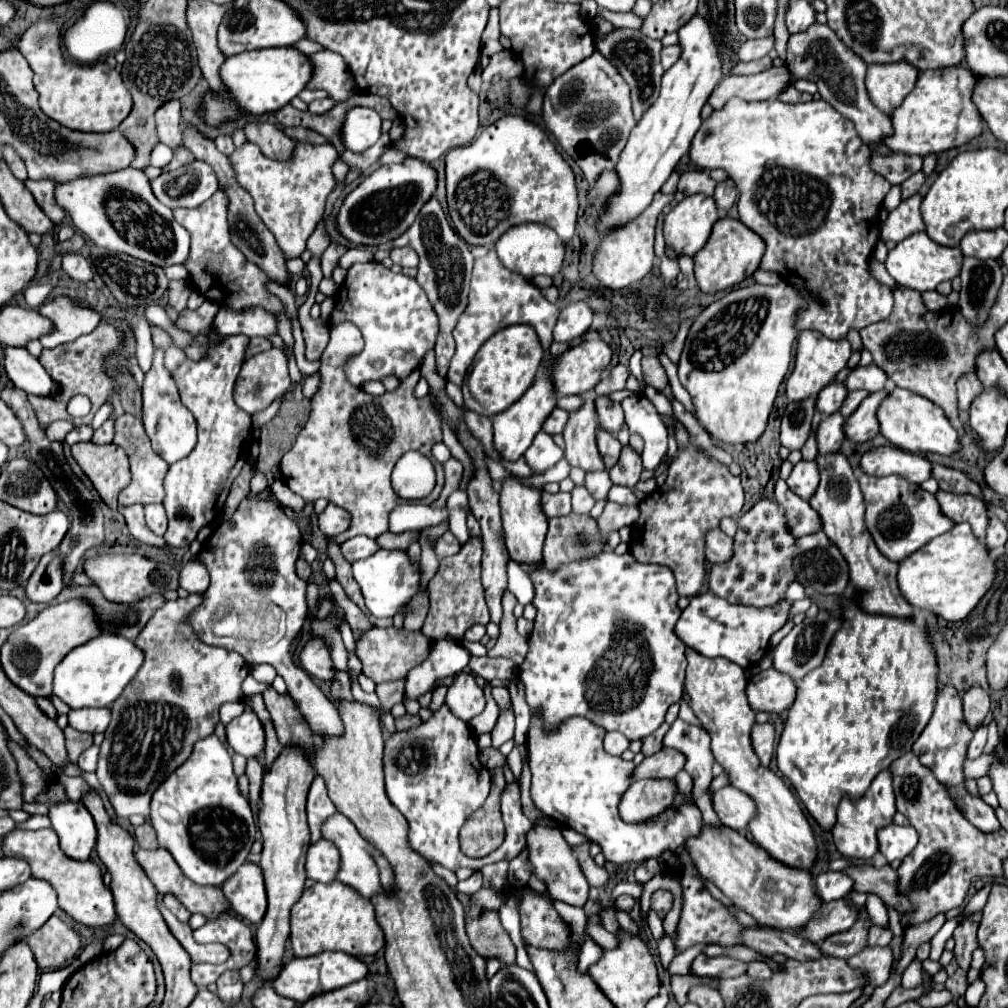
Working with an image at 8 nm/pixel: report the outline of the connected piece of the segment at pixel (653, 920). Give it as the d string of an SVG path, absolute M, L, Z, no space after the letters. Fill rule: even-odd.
M649 909L647 923L651 934L656 938L656 940L660 939L664 935L665 931L663 928L663 921L652 909Z

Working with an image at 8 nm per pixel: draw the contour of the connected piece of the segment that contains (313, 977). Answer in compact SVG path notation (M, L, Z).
M322 951L322 955L312 955L306 959L292 959L290 963L286 963L282 967L282 971L278 973L278 977L274 977L272 987L278 995L294 999L296 1003L304 1003L320 993L350 985L354 981L360 981L368 975L368 967L358 961L356 957L350 957L346 953L334 953L334 951Z

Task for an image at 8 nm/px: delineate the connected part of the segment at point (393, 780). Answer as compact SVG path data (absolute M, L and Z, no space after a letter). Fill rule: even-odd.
M446 703L434 711L428 721L404 731L394 733L386 741L384 749L384 775L386 775L386 793L390 801L400 809L408 821L408 845L418 855L428 859L428 863L438 863L450 871L460 867L470 867L478 871L480 867L496 861L514 859L526 845L526 831L530 831L532 821L524 817L520 805L518 783L512 783L504 789L502 795L502 817L506 825L504 843L482 859L470 859L460 851L458 831L478 807L484 805L490 793L490 775L488 769L478 759L476 735L470 725L458 719Z

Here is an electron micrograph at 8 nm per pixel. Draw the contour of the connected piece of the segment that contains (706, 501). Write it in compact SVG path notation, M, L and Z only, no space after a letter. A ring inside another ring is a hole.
M662 415L662 421L666 427L674 425L678 455L670 463L666 483L658 489L656 497L652 499L646 495L646 499L640 503L642 515L636 525L632 525L630 553L640 563L658 563L670 567L676 579L678 595L694 597L706 581L704 535L708 529L718 527L722 517L740 515L744 505L744 491L738 475L732 475L726 465L706 459L706 455L702 455L702 451L690 443L686 427L682 427L676 417Z

